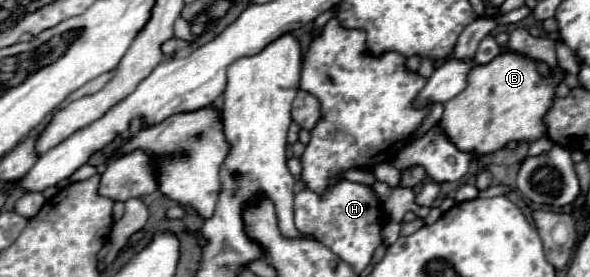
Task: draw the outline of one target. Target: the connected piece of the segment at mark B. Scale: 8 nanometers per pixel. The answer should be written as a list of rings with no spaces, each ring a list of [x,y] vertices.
[[[504,51],[498,57],[494,57],[490,63],[472,67],[472,71],[468,75],[466,89],[444,105],[442,127],[446,129],[448,137],[454,141],[454,145],[458,149],[462,149],[462,151],[478,151],[478,153],[484,153],[484,155],[502,149],[512,139],[534,143],[534,141],[548,135],[544,115],[554,105],[556,85],[562,79],[564,79],[564,71],[560,67],[558,69],[552,67],[548,75],[542,75],[538,71],[538,61],[536,59],[520,55],[516,51]]]

